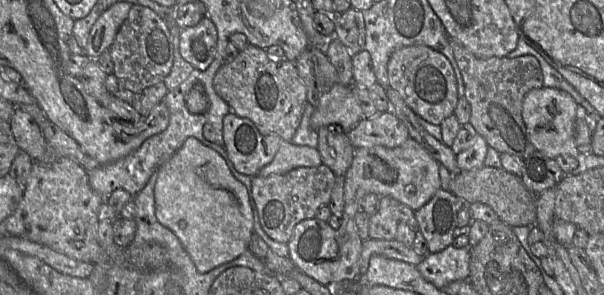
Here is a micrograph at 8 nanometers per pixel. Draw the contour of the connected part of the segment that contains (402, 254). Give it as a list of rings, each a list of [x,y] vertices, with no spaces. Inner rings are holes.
[[[367,239],[363,242],[360,256],[360,275],[364,275],[369,267],[370,258],[381,255],[390,259],[397,259],[417,266],[427,255],[417,253],[413,247],[408,247],[396,239],[376,240]]]

